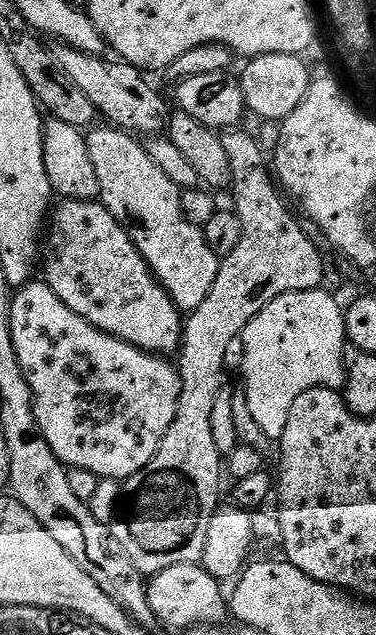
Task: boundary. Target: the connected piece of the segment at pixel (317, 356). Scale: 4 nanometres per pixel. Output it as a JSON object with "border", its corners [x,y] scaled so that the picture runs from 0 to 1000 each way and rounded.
{"border":[[[854,452],[806,457],[803,460],[766,460],[742,469],[731,469],[686,498],[668,501],[668,507],[636,531],[638,546],[652,546],[652,562],[641,567],[641,592],[652,597],[646,616],[657,627],[657,639],[668,639],[668,658],[678,658],[678,665],[689,665],[699,683],[710,683],[715,693],[745,694],[753,677],[763,677],[763,658],[774,658],[774,639],[785,639],[785,627],[795,627],[795,620],[816,620],[816,614],[830,611],[904,613],[918,603],[918,550],[923,546],[918,494],[910,480],[902,482],[896,477],[902,477],[899,468],[864,461]]]}

